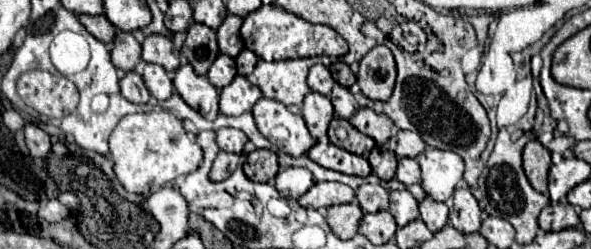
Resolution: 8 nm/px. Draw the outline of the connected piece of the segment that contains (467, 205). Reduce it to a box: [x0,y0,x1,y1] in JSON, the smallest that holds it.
[449,187,481,233]

